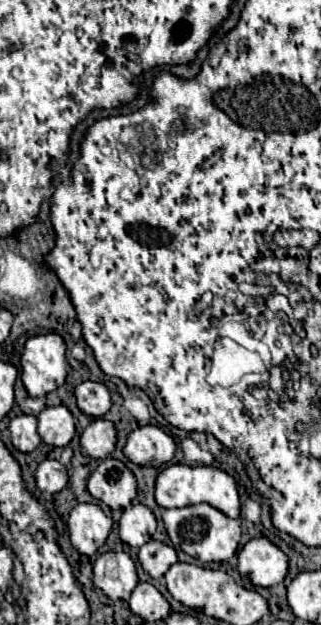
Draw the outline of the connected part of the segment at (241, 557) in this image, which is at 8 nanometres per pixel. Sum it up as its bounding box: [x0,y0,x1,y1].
[238,537,288,587]

